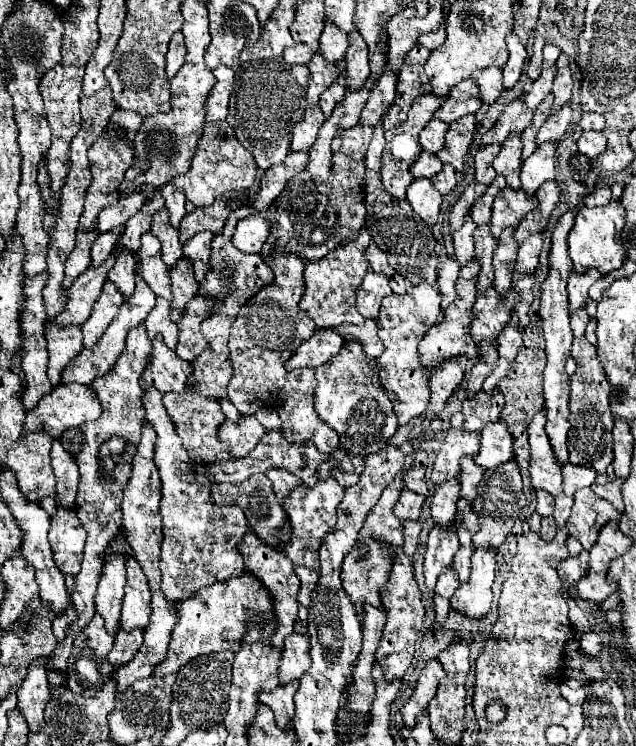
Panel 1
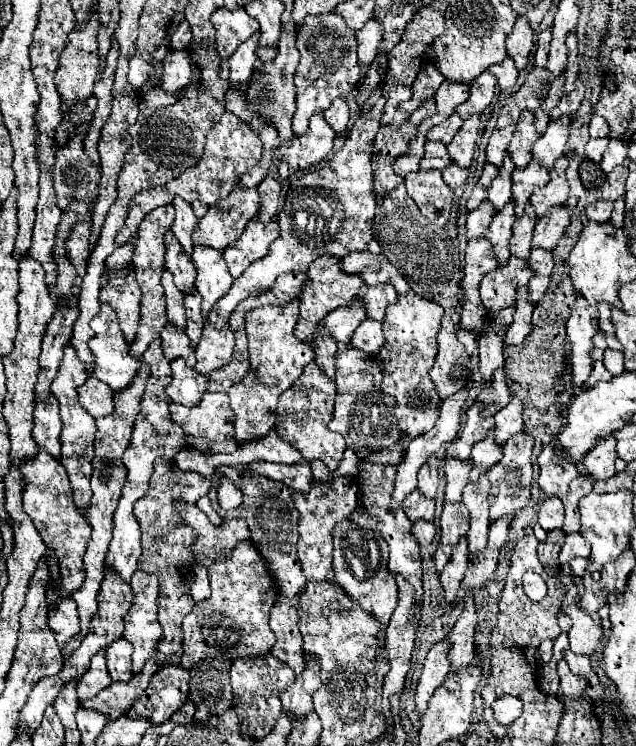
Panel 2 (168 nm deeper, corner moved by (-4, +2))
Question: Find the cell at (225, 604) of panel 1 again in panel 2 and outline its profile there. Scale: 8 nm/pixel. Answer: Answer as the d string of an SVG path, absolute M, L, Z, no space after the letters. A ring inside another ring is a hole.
M245 539L237 543L237 547L227 555L227 559L219 559L209 567L209 579L211 579L211 597L207 601L201 601L193 607L193 611L185 617L183 623L183 663L189 663L187 669L191 669L197 661L213 657L221 661L233 661L239 657L259 657L271 653L275 645L275 633L269 627L269 613L275 605L277 587L275 581L265 567L265 561L257 547L251 543L251 539Z

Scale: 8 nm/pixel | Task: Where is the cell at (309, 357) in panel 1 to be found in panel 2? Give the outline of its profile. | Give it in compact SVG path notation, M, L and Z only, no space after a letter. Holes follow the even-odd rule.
M357 297L351 305L347 307L339 307L335 311L331 311L325 317L325 325L329 329L329 333L333 335L333 339L339 339L343 343L349 343L353 331L359 327L359 323L363 323L367 319L365 313L365 303L361 297Z

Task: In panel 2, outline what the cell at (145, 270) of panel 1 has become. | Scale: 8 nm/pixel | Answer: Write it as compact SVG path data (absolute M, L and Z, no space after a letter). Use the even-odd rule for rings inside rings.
M169 271L163 273L163 287L165 287L165 295L167 295L167 317L169 317L169 323L173 323L179 331L185 331L183 295L181 295L181 291L177 291L177 287L173 283L173 275L169 275Z

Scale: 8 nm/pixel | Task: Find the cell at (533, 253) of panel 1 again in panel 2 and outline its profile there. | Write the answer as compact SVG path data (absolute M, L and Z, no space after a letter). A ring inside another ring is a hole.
M567 205L551 207L539 221L533 231L533 247L555 249L557 241L565 235L565 229L571 223L571 211Z

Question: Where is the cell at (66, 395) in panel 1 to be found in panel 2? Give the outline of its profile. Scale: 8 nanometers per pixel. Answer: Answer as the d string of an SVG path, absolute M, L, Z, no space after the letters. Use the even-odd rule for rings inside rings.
M89 377L81 387L79 387L79 401L81 405L93 415L95 419L111 415L113 409L113 391L109 385L101 383L95 377Z

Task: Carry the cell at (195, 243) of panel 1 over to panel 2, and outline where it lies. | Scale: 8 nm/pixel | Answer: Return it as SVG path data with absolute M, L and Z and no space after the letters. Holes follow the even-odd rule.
M195 247L193 263L197 267L197 291L203 297L203 317L207 319L213 305L229 291L233 277L225 267L223 255L211 247Z

